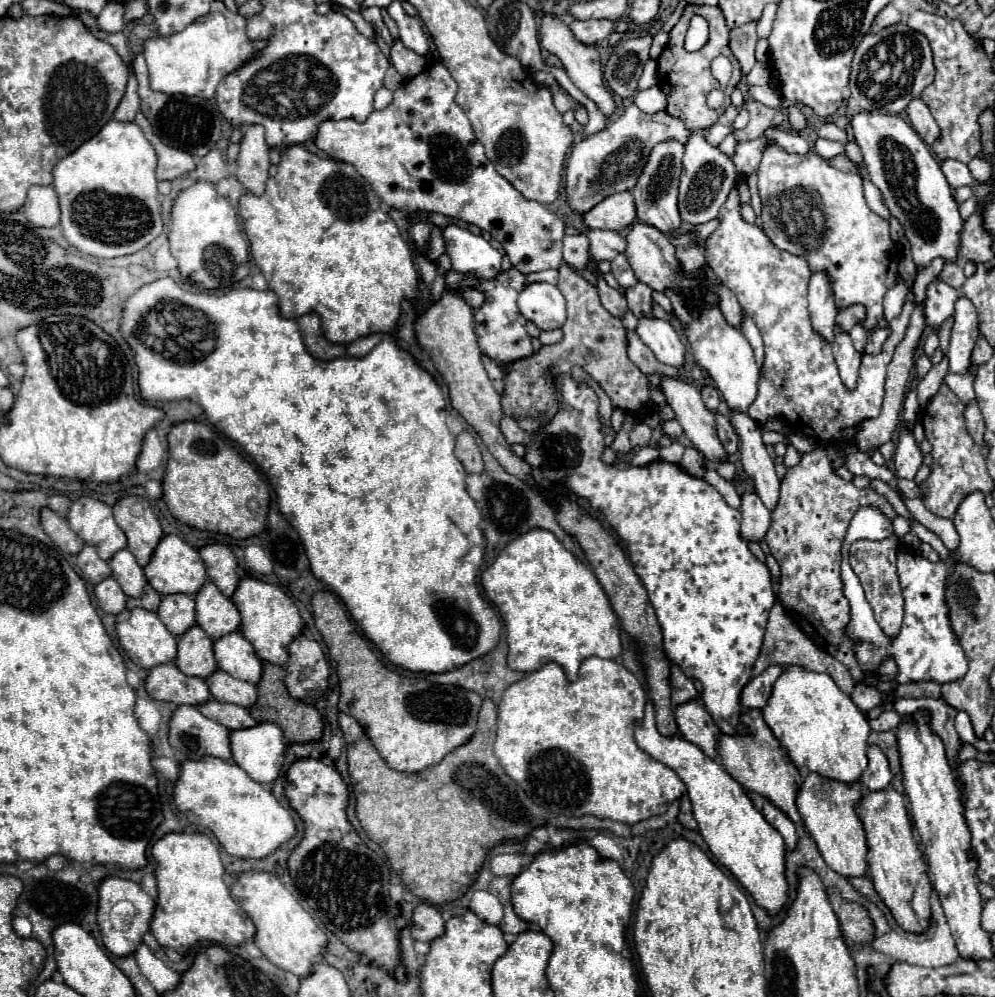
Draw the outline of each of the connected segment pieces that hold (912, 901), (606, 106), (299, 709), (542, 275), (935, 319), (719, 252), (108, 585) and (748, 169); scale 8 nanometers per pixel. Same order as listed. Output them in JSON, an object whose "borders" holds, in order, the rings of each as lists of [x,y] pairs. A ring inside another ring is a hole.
{"borders":[[[[894,788],[870,792],[858,800],[856,814],[866,832],[868,874],[872,876],[880,898],[886,902],[896,922],[904,930],[926,932],[932,918],[932,910],[930,910],[932,886],[928,880],[928,866],[912,836],[912,824],[908,820],[902,794],[898,794]]],[[[542,14],[540,44],[542,44],[548,52],[556,54],[556,56],[562,60],[562,64],[564,64],[564,68],[566,68],[570,80],[574,82],[574,86],[576,86],[580,92],[584,92],[584,94],[598,106],[598,110],[600,110],[606,118],[614,114],[614,110],[616,110],[614,96],[612,96],[612,90],[608,90],[608,88],[604,86],[602,68],[600,68],[600,56],[598,56],[596,48],[586,46],[586,44],[580,44],[580,42],[574,38],[574,34],[568,30],[568,26],[562,24],[558,18],[554,18],[554,16],[550,16],[550,14]]],[[[264,662],[264,672],[262,672],[262,680],[258,684],[258,702],[254,708],[250,708],[250,714],[258,720],[272,720],[272,724],[280,724],[280,728],[284,730],[284,736],[288,738],[290,744],[306,744],[306,742],[320,742],[322,740],[322,732],[324,732],[324,722],[320,712],[306,704],[306,702],[298,702],[294,700],[284,684],[286,678],[286,668],[284,666],[276,666],[270,662]]],[[[558,270],[528,274],[528,276],[526,276],[526,284],[534,284],[534,282],[550,282],[550,284],[556,284],[556,282],[558,282]]],[[[934,278],[926,288],[924,314],[928,326],[940,326],[948,316],[954,314],[954,302],[960,298],[960,292],[948,286],[944,280]]],[[[736,186],[722,204],[718,220],[718,228],[704,242],[704,256],[716,276],[736,294],[742,310],[752,316],[764,338],[764,364],[758,378],[758,396],[746,414],[758,420],[758,424],[764,424],[774,416],[784,416],[782,420],[786,420],[790,428],[816,440],[816,444],[828,452],[834,468],[844,466],[844,456],[856,452],[854,432],[858,426],[880,414],[886,366],[892,360],[892,348],[900,344],[908,328],[914,310],[912,294],[908,294],[902,314],[888,322],[890,334],[882,350],[872,356],[862,356],[856,390],[848,390],[840,384],[832,346],[814,332],[808,316],[806,292],[812,274],[808,262],[802,256],[778,250],[760,226],[742,220],[740,194]]],[[[108,578],[100,584],[96,584],[96,598],[98,598],[98,606],[108,612],[118,616],[120,612],[126,610],[126,594],[122,592],[120,584],[114,578]]],[[[760,136],[750,142],[740,142],[736,148],[736,154],[732,156],[736,172],[740,176],[748,176],[748,174],[756,172],[758,164],[760,164],[760,156],[766,150],[766,146],[770,146],[770,144],[772,144],[772,140],[766,136]]]]}

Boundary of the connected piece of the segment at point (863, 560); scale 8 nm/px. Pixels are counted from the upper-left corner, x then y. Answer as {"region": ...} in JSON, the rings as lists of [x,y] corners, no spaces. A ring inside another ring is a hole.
{"region":[[[892,534],[882,542],[854,542],[850,546],[850,564],[858,574],[866,598],[876,614],[876,622],[884,630],[884,634],[894,638],[899,633],[904,616],[904,599],[896,570],[896,552],[900,548],[900,538]]]}

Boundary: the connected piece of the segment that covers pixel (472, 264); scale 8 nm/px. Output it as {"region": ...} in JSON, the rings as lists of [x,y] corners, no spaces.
{"region":[[[448,226],[444,230],[444,240],[454,272],[470,274],[478,280],[492,280],[498,276],[502,256],[488,240],[460,226]]]}

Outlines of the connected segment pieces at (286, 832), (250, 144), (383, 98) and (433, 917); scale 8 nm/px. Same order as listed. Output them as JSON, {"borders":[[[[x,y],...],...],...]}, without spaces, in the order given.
{"borders":[[[[208,756],[198,762],[184,762],[174,788],[174,802],[190,822],[208,828],[224,850],[236,858],[266,858],[296,834],[290,812],[274,798],[270,788],[254,782],[238,764],[220,758]]],[[[252,124],[246,128],[240,142],[240,154],[236,160],[236,178],[252,194],[262,194],[270,168],[270,146],[264,138],[264,128]]],[[[380,88],[380,90],[376,92],[376,98],[374,98],[374,108],[376,108],[376,110],[382,110],[382,108],[386,108],[390,102],[392,102],[392,92],[390,92],[388,88]]],[[[420,904],[416,910],[414,910],[414,916],[412,916],[412,936],[420,942],[432,942],[436,940],[438,936],[444,934],[444,918],[442,914],[430,906],[430,904]]]]}

